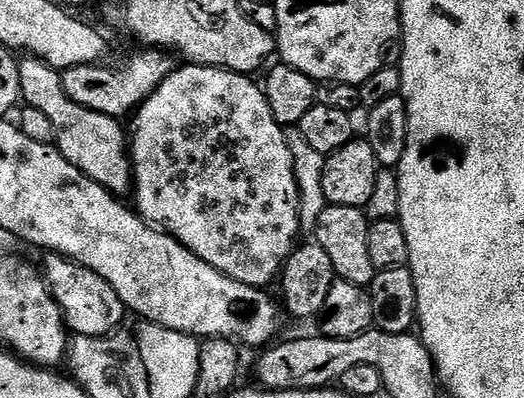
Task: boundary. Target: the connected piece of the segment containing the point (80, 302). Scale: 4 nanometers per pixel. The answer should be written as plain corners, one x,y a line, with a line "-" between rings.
50,253
45,258
46,285
60,305
67,328
74,335
84,337
104,337
115,334
121,328
118,326
128,318
127,309
120,301
116,289
112,289
112,285
108,285
108,281
104,281
104,277
100,277
92,269
82,267
62,255

